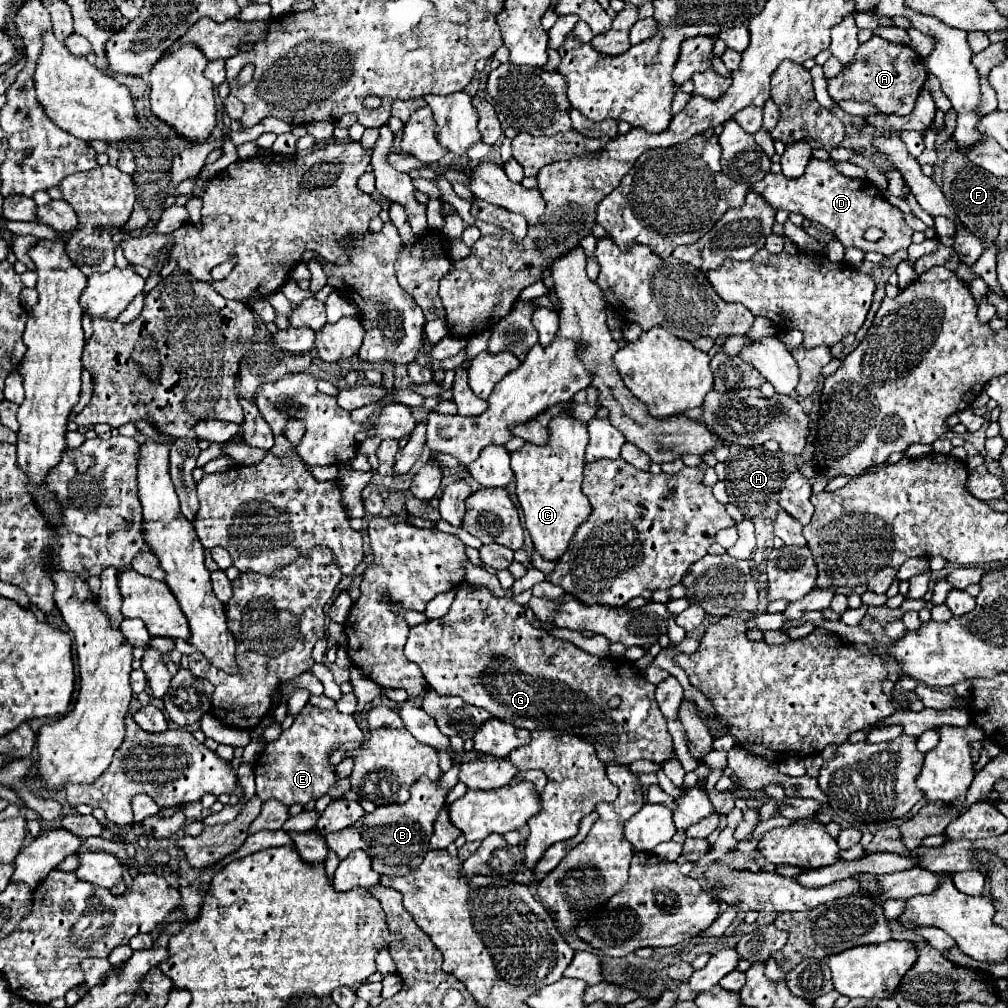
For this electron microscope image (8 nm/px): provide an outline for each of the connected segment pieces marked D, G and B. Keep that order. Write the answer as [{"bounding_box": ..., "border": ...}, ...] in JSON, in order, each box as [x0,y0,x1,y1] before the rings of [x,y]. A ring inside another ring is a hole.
[{"bounding_box":[750,159,912,255],"border":[[[812,159],[806,167],[806,173],[798,179],[788,179],[784,175],[768,173],[762,181],[756,185],[750,185],[750,189],[756,189],[772,209],[780,211],[786,209],[788,213],[800,213],[812,223],[820,223],[822,227],[836,233],[838,241],[844,247],[858,247],[862,251],[876,251],[882,255],[892,255],[898,249],[904,249],[912,243],[912,229],[904,223],[902,211],[886,201],[886,197],[880,193],[878,187],[874,187],[868,179],[848,179],[842,173],[836,171],[832,161],[820,161]],[[870,227],[878,227],[884,231],[884,237],[878,241],[866,241],[864,231]]]},{"bounding_box":[404,585,672,765],"border":[[[466,585],[458,587],[456,599],[444,617],[410,629],[404,653],[422,669],[426,683],[438,695],[458,695],[470,705],[484,707],[496,719],[528,731],[554,729],[572,733],[588,743],[594,743],[602,763],[618,761],[628,765],[636,759],[664,763],[664,759],[672,753],[672,739],[668,735],[666,719],[653,699],[655,697],[650,697],[650,694],[654,695],[656,686],[642,677],[642,671],[638,671],[632,661],[594,657],[566,639],[552,637],[546,629],[532,627],[522,605],[510,597],[492,595],[492,591],[484,585],[474,589]],[[614,695],[620,695],[622,703],[618,709],[608,709],[608,701]]]},{"bounding_box":[324,777,448,877],"border":[[[422,777],[410,787],[410,799],[406,803],[376,807],[374,813],[362,817],[362,823],[356,821],[356,825],[340,833],[328,833],[328,837],[324,839],[330,851],[338,855],[338,859],[346,859],[346,855],[350,855],[352,851],[364,849],[372,859],[372,867],[376,873],[388,877],[398,877],[398,873],[410,873],[412,869],[420,867],[420,861],[428,853],[432,823],[436,815],[440,815],[440,811],[444,809],[446,795],[448,791],[440,791],[436,781]]]}]

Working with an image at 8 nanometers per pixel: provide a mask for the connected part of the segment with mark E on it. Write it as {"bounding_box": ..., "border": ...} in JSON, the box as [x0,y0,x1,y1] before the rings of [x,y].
{"bounding_box":[254,705,364,805],"border":[[[306,705],[298,717],[294,719],[292,727],[282,731],[280,739],[274,743],[268,743],[262,751],[262,755],[254,763],[256,773],[256,795],[262,801],[278,799],[284,801],[284,805],[306,805],[310,801],[320,799],[322,795],[330,795],[334,801],[342,799],[342,795],[352,787],[350,777],[338,779],[336,769],[330,763],[332,747],[348,743],[348,741],[362,741],[364,733],[356,725],[352,715],[344,715],[338,709],[318,709]]]}

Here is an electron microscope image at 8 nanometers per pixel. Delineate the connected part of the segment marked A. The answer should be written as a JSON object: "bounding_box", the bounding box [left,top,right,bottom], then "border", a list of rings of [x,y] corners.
{"bounding_box":[828,35,926,115],"border":[[[878,35],[862,43],[846,71],[828,81],[828,93],[834,101],[868,101],[882,113],[910,115],[926,81],[922,57],[908,45],[890,43]]]}

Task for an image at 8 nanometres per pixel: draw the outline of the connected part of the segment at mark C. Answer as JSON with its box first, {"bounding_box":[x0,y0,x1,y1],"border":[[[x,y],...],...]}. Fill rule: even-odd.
{"bounding_box":[512,411,592,561],"border":[[[568,411],[562,417],[550,421],[550,439],[538,447],[526,443],[520,451],[512,453],[512,471],[516,477],[516,495],[522,505],[524,525],[532,537],[534,551],[548,561],[558,561],[576,531],[576,527],[588,519],[592,507],[582,493],[584,451],[588,445],[588,431],[580,419],[570,417]]]}

